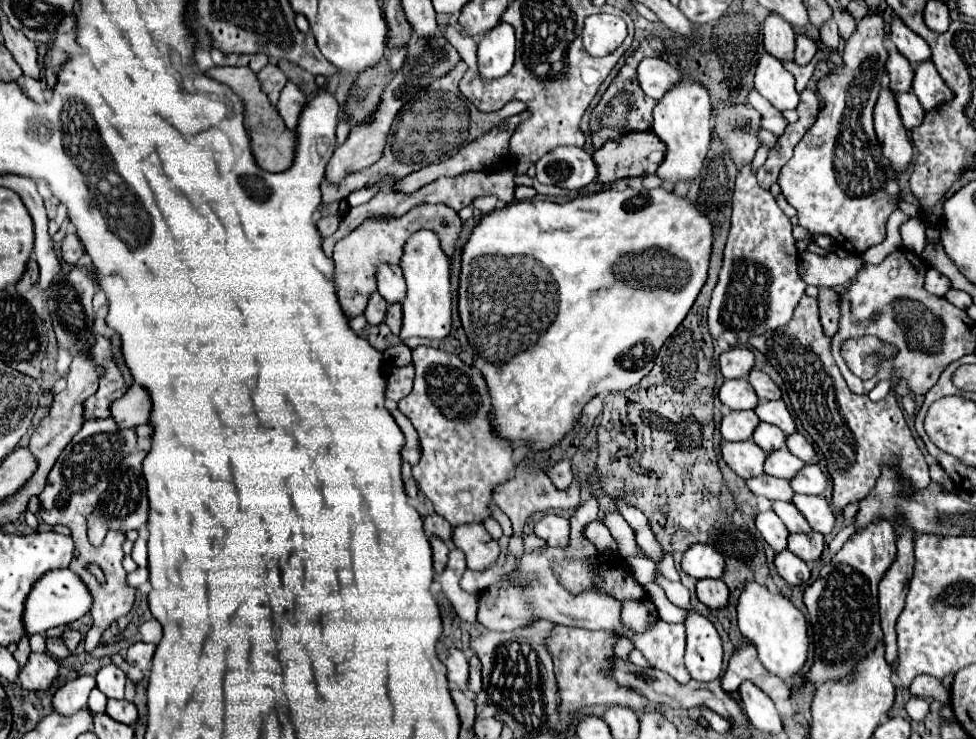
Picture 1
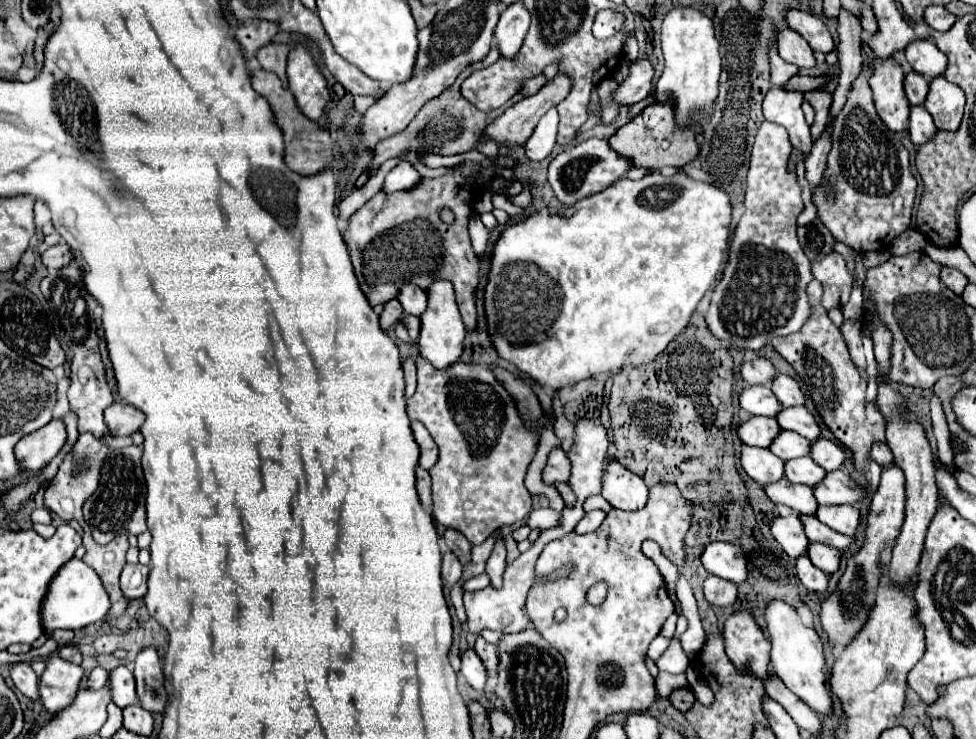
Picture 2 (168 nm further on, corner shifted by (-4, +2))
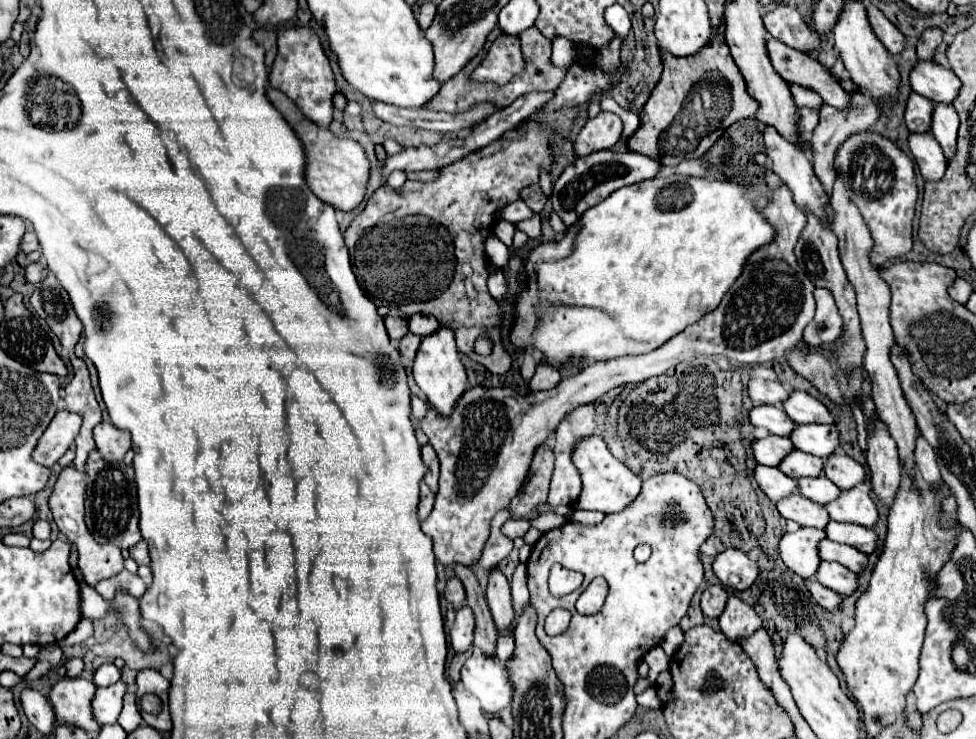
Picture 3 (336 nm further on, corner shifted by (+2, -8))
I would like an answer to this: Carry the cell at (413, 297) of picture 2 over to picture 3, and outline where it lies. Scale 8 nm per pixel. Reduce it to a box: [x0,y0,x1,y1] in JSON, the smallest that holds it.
[409,315,439,337]

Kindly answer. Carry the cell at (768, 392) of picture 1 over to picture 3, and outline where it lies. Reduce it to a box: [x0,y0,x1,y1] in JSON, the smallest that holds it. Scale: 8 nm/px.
[783,391,835,425]

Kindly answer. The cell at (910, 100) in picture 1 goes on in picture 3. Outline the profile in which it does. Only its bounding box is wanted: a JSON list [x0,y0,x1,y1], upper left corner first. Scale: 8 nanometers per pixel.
[909,133,947,181]

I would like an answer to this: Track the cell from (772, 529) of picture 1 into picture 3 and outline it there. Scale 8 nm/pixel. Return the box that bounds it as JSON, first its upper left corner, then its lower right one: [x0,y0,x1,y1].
[779,527,825,579]

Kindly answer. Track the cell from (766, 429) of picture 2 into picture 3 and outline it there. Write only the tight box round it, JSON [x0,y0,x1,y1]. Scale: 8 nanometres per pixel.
[753,435,793,467]

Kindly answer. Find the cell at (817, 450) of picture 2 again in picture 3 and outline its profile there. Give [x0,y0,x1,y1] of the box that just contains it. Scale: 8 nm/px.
[823,453,865,491]

